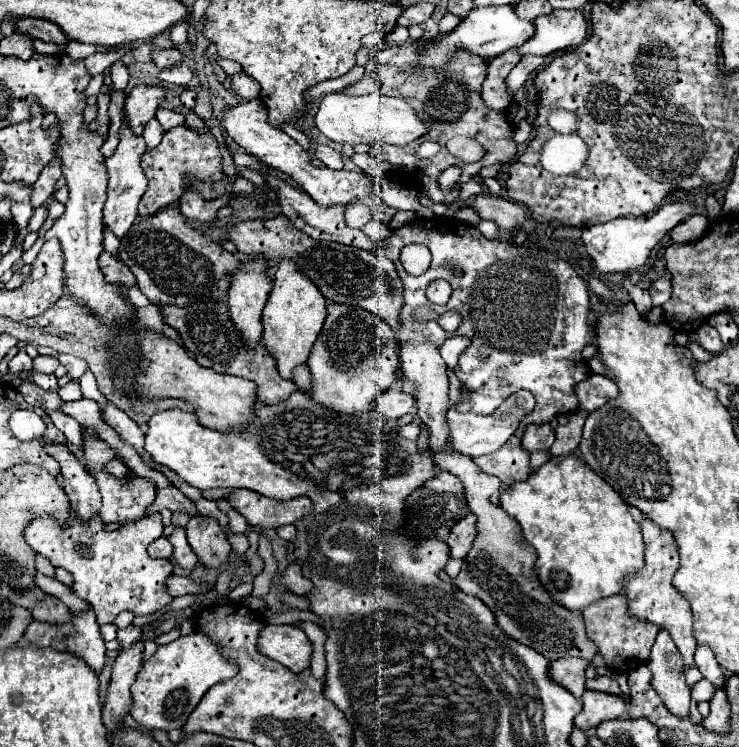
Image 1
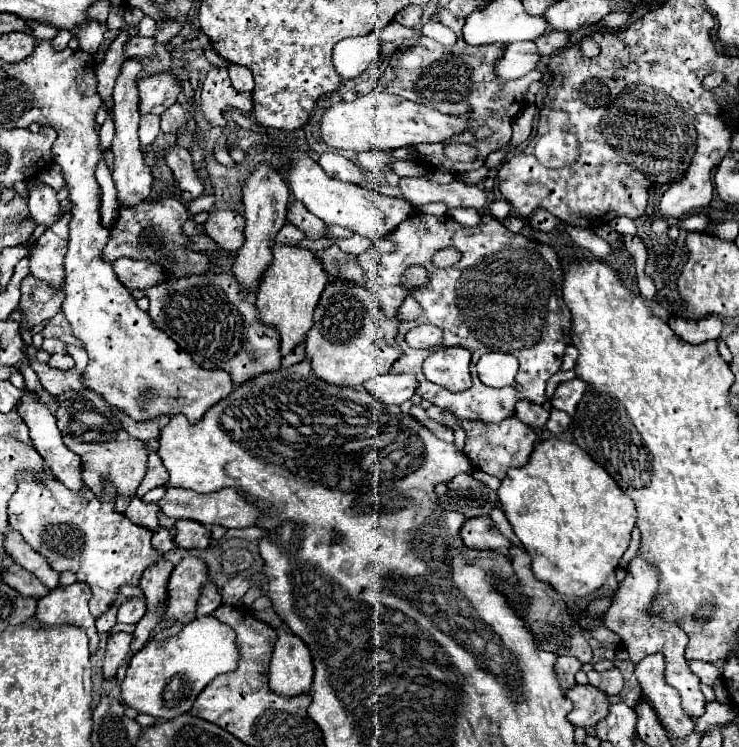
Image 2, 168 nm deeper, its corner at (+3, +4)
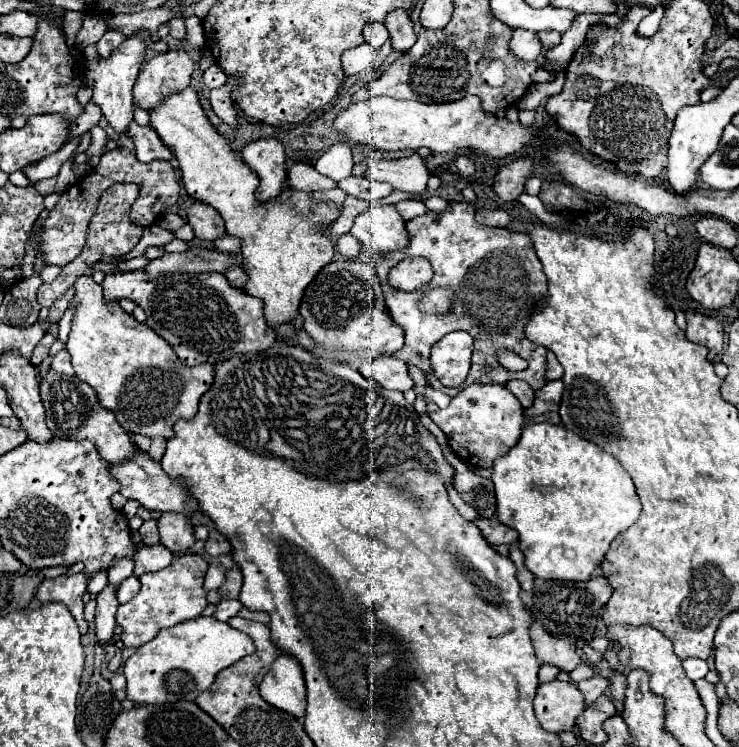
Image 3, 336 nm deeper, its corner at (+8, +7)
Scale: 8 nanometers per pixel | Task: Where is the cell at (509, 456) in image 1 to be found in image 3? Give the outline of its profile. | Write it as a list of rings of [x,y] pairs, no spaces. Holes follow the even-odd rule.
[[[496,383],[464,387],[456,397],[452,397],[446,409],[428,415],[444,431],[452,451],[472,467],[492,467],[496,457],[508,453],[516,445],[524,425],[524,409],[520,401],[506,389],[506,385]]]

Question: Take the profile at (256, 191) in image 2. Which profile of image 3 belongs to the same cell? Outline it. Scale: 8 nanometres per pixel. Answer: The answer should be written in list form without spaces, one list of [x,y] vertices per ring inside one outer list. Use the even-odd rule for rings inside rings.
[[[264,137],[248,143],[242,149],[242,159],[260,177],[260,187],[256,191],[258,199],[270,201],[280,195],[286,181],[286,153],[278,139]]]

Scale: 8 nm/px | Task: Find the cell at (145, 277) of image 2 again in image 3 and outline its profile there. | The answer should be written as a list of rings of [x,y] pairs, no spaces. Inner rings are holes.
[[[190,247],[186,253],[164,253],[162,257],[150,261],[146,265],[146,273],[150,277],[160,277],[168,273],[202,273],[202,271],[222,271],[226,273],[230,267],[242,267],[234,255]]]

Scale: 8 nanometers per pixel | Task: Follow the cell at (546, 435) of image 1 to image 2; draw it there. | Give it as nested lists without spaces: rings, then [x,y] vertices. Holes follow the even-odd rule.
[[[517,402],[515,406],[515,416],[529,424],[531,428],[545,428],[547,420],[549,420],[549,410],[543,410],[543,406],[537,406],[537,404],[531,404],[531,402]]]

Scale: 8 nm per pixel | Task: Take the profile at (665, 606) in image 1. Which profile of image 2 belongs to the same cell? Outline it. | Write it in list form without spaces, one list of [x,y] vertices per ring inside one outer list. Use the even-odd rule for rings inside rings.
[[[641,556],[631,560],[623,582],[613,590],[613,596],[611,596],[613,602],[611,602],[609,612],[605,614],[605,626],[621,636],[621,640],[635,664],[639,660],[643,660],[647,654],[661,652],[665,656],[667,684],[671,684],[673,688],[677,688],[681,692],[683,710],[687,712],[687,716],[701,716],[703,708],[705,708],[705,696],[699,688],[699,678],[689,670],[687,660],[683,656],[685,646],[687,646],[685,632],[677,626],[677,622],[665,622],[657,614],[649,612],[649,608],[653,606],[653,598],[657,596],[657,590],[659,590],[657,568],[649,562],[645,562],[645,558],[641,558]]]

